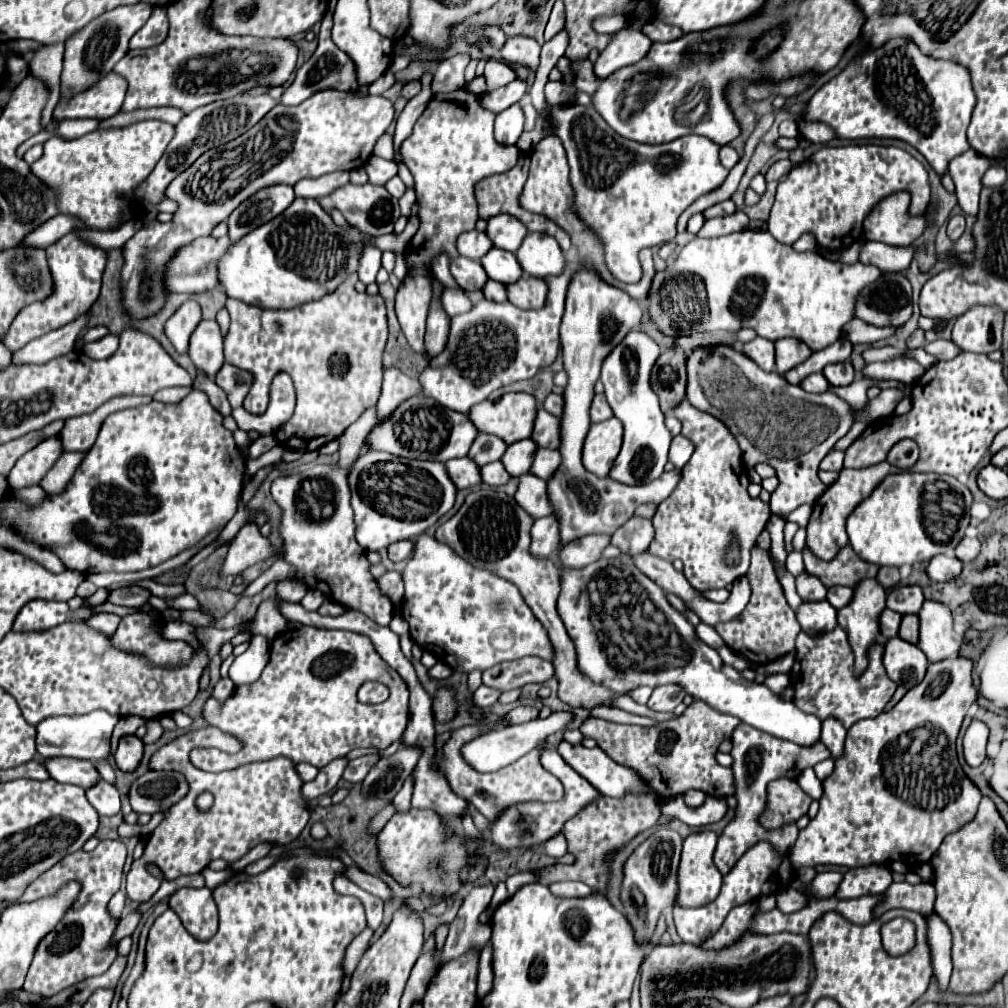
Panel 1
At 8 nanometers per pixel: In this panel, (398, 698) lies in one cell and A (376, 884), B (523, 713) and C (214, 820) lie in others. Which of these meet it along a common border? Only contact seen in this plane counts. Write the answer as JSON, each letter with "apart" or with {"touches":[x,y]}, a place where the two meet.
{"A":"apart","B":"apart","C":{"touches":[238,765]}}

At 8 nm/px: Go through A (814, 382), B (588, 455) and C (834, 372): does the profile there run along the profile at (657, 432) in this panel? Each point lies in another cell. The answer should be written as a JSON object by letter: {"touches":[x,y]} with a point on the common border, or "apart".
{"A":"apart","B":{"touches":[621,444]},"C":"apart"}

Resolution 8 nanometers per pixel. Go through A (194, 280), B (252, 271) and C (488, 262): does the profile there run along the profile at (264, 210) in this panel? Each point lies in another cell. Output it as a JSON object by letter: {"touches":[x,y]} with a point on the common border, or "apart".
{"A":{"touches":[231,238]},"B":{"touches":[266,221]},"C":"apart"}

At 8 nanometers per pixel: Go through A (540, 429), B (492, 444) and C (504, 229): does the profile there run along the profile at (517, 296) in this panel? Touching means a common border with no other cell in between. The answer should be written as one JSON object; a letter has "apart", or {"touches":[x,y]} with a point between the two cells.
{"A":"apart","B":"apart","C":"apart"}

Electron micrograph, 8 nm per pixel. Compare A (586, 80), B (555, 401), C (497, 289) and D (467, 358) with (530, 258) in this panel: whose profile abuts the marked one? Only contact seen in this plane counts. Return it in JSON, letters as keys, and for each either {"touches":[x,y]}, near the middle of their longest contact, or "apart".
{"A":"apart","B":"apart","C":"apart","D":{"touches":[560,273]}}

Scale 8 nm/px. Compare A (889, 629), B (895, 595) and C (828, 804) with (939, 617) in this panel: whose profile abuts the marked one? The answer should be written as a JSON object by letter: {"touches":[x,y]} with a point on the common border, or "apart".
{"A":"apart","B":{"touches":[921,606]},"C":{"touches":[943,658]}}

